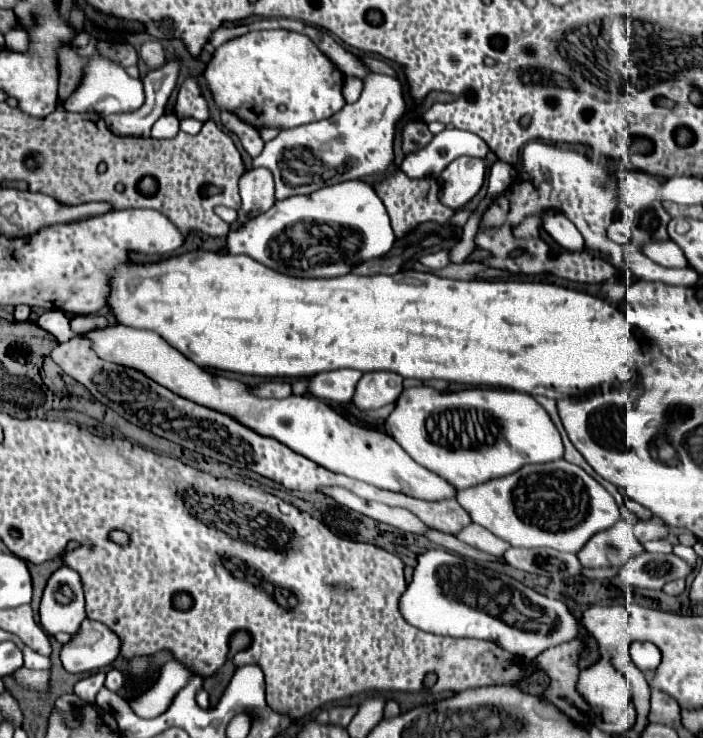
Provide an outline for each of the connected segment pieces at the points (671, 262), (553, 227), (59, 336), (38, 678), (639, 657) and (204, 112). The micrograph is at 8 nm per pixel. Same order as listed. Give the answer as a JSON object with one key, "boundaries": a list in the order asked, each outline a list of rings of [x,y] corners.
{"boundaries":[[[[667,239],[663,243],[647,243],[641,247],[641,253],[663,267],[675,267],[675,269],[687,267],[687,259],[685,259],[683,251],[671,239]]],[[[547,215],[547,219],[543,219],[543,229],[563,249],[581,251],[585,247],[583,237],[579,235],[579,231],[575,231],[575,225],[569,219],[563,219],[563,215]]],[[[60,309],[46,310],[37,319],[37,323],[39,323],[39,327],[43,327],[45,331],[49,331],[61,343],[74,338],[74,332],[70,332],[69,319],[67,319],[67,315]]],[[[21,667],[15,671],[15,679],[25,687],[31,687],[35,691],[45,691],[47,681],[49,681],[49,671],[29,671]]],[[[635,641],[631,645],[631,659],[633,663],[641,669],[641,671],[649,671],[649,669],[657,669],[661,663],[661,651],[649,643],[649,641]]],[[[187,77],[177,93],[177,103],[175,103],[175,117],[177,119],[185,119],[185,117],[193,117],[199,119],[201,123],[205,123],[211,117],[209,105],[203,99],[201,87],[197,85],[195,77]]]]}

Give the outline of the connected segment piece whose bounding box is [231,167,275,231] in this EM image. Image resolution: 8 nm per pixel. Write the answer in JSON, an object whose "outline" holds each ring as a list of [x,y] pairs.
{"outline":[[[265,167],[251,169],[241,175],[239,179],[241,191],[241,207],[237,211],[237,221],[231,223],[231,231],[237,231],[247,219],[253,215],[265,213],[275,203],[275,185],[273,175]]]}

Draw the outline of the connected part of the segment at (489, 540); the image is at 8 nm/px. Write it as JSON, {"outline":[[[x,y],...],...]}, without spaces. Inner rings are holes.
{"outline":[[[469,523],[467,527],[463,527],[463,531],[457,533],[457,539],[491,555],[503,555],[511,547],[507,541],[495,537],[491,531],[487,531],[485,527],[479,527],[477,523]]]}

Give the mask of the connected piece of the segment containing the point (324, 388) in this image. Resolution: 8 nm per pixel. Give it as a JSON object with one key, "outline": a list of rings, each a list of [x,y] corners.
{"outline":[[[355,369],[323,371],[309,379],[307,393],[313,397],[319,397],[319,399],[335,401],[335,403],[349,403],[361,375],[363,373],[355,371]]]}

